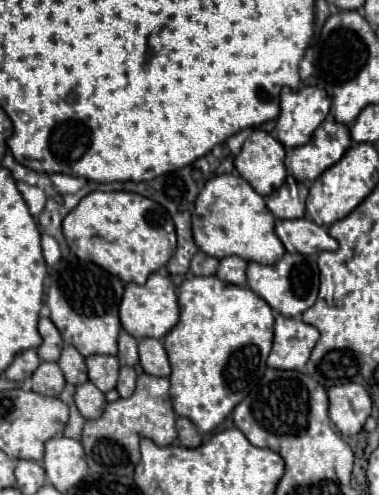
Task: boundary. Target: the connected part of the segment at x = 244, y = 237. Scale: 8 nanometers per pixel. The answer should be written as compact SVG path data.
M236 173L212 177L198 193L192 213L192 233L198 249L216 259L238 255L246 261L272 265L286 253L282 241L278 241L278 235L274 233L274 215L266 209L264 197Z

